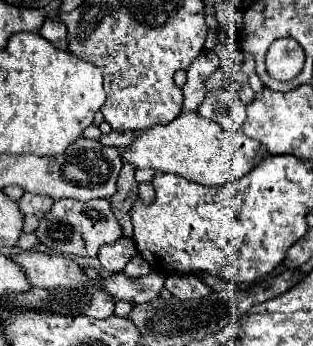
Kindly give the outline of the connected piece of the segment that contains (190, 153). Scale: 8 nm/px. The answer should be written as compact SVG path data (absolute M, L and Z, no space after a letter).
M198 112L180 114L170 124L158 124L138 132L138 138L122 154L122 158L138 170L152 168L160 174L178 174L204 186L234 182L252 172L252 168L266 156L264 146L244 136L244 132L224 130L220 124L202 118Z

